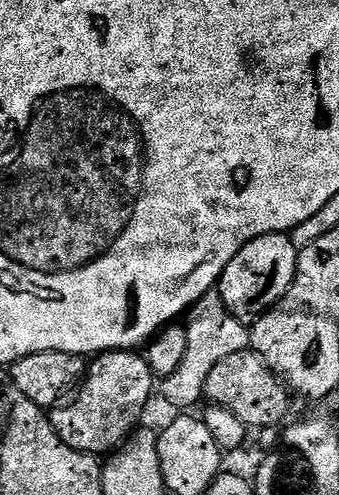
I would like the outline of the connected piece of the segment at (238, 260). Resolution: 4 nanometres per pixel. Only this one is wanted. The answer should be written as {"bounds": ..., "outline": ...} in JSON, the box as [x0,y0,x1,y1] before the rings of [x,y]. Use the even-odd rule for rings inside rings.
{"bounds":[216,234,298,325],"outline":[[[288,234],[264,235],[244,243],[231,257],[231,261],[223,269],[221,278],[217,280],[216,291],[223,297],[223,305],[236,319],[246,325],[252,325],[264,311],[271,310],[291,289],[293,278],[297,272],[298,247],[294,245]]]}

